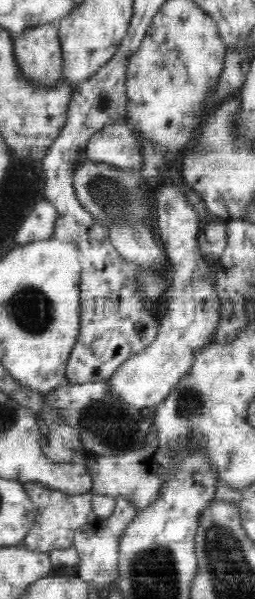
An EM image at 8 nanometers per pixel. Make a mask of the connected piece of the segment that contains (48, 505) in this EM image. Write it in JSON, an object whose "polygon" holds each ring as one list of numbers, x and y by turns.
{"polygon":[[38,482,23,484,36,509,35,524,24,538,24,545,32,551,51,552,57,549,68,549,74,546,74,532,81,525,90,525,90,523,98,520,91,504,93,491,72,495,46,487]]}

